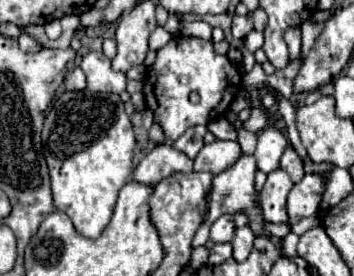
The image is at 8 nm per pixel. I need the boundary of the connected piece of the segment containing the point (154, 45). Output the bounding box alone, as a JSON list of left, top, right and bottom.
[149,27,173,51]

